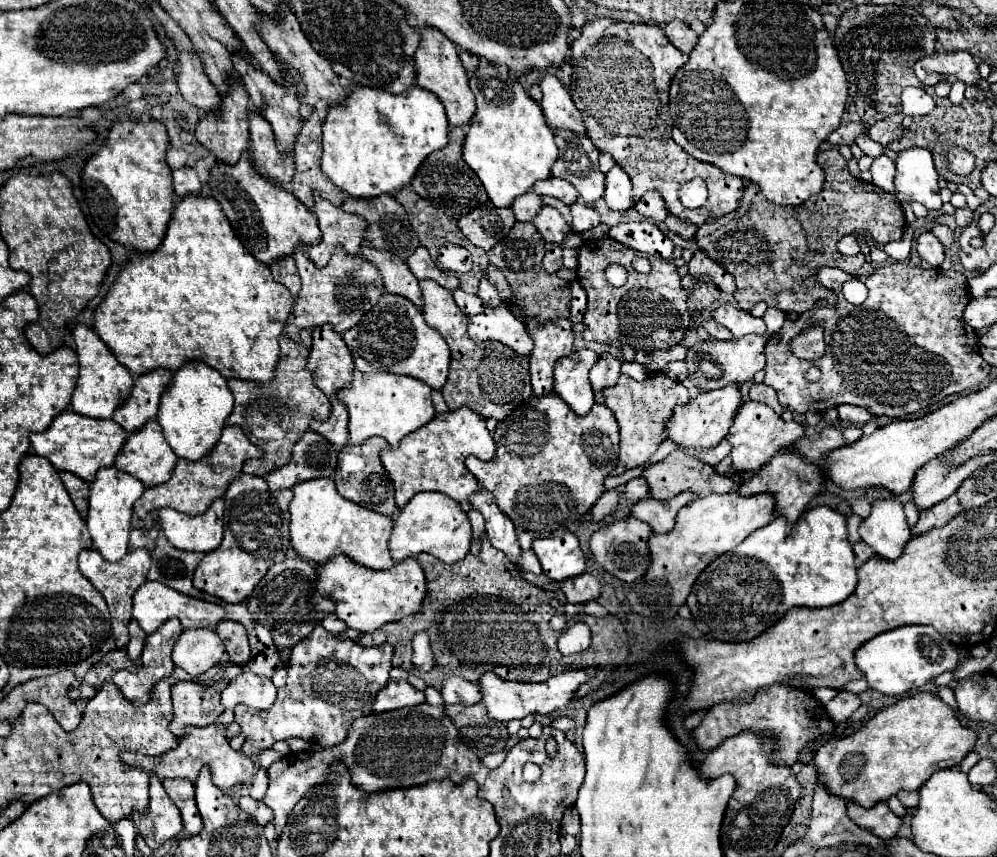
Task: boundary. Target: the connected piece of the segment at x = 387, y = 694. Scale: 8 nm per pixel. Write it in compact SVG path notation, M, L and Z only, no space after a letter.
M392 680L380 694L376 696L374 702L374 712L390 712L398 708L408 708L408 706L418 706L426 700L424 692L416 690L410 686L406 680Z

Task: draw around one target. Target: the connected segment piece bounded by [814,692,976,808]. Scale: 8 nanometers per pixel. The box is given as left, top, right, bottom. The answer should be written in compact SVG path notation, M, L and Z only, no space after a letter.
M920 692L916 696L902 698L896 704L876 712L866 724L846 734L844 738L828 740L814 754L814 766L818 778L822 780L822 784L826 784L826 788L832 794L844 800L852 800L864 808L872 808L874 804L888 800L890 796L896 796L900 790L920 790L934 772L958 766L962 758L974 748L974 744L976 744L976 732L964 728L954 710L946 702L942 702L936 694Z

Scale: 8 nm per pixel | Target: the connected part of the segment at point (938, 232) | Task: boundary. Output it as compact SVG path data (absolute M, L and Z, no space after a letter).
M936 224L932 232L934 232L934 236L942 242L942 246L944 246L944 248L950 248L950 246L954 244L954 238L956 238L956 236L954 236L954 232L952 232L952 230L948 230L946 226Z

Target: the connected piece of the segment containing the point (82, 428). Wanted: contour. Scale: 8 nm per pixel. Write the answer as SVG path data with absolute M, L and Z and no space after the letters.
M64 410L54 418L50 428L40 434L32 434L32 452L50 460L56 470L66 470L78 474L84 482L92 482L100 468L108 468L114 464L118 452L124 448L126 432L114 420L96 420L84 418L74 410Z

